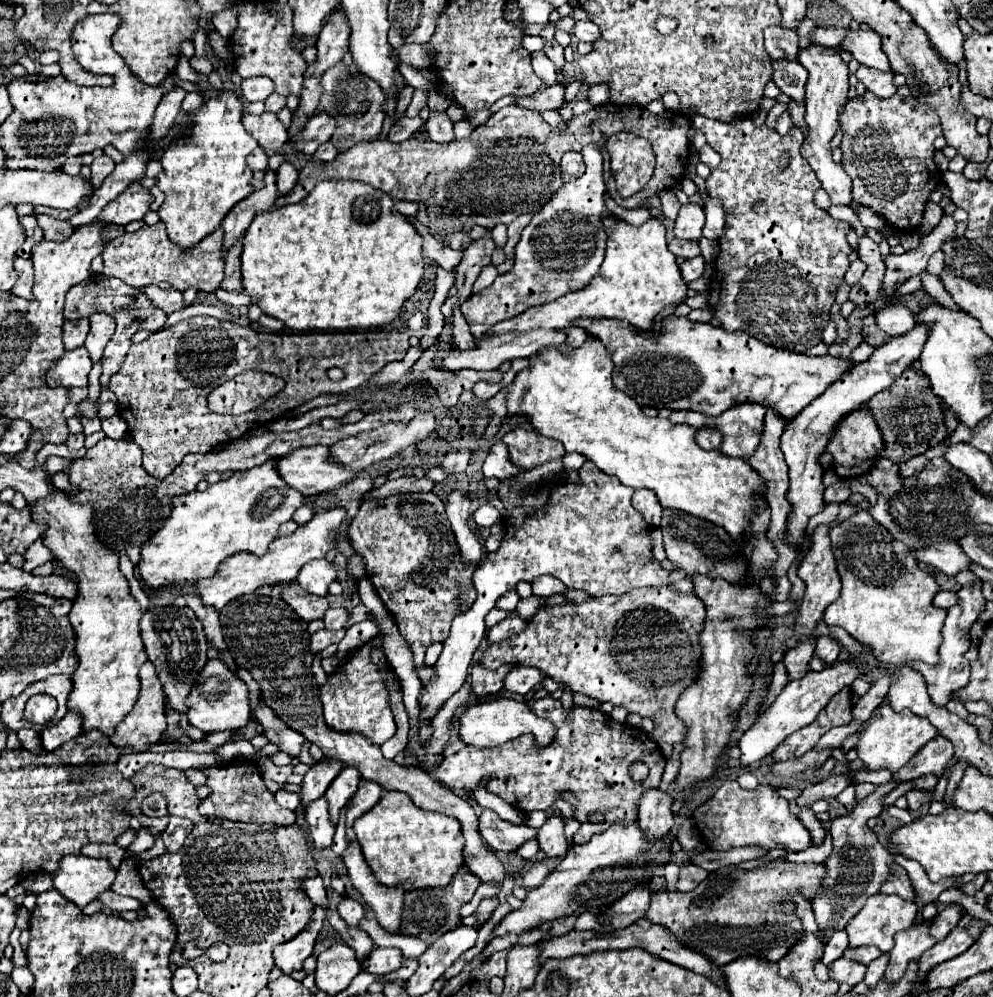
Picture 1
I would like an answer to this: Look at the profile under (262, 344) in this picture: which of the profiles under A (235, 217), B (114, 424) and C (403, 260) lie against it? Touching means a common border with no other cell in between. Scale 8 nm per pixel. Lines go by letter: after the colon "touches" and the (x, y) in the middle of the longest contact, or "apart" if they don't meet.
A: apart
B: touches (124, 421)
C: touches (336, 330)

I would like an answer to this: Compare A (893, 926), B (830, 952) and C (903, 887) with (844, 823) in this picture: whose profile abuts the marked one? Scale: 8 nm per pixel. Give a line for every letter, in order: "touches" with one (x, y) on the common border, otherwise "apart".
A: touches (860, 909)
B: touches (835, 930)
C: touches (888, 878)

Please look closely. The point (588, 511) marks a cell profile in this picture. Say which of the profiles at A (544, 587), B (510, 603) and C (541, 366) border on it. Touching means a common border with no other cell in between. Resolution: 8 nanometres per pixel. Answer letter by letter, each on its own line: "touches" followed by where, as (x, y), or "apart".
A: touches (554, 577)
B: touches (503, 595)
C: touches (609, 475)

